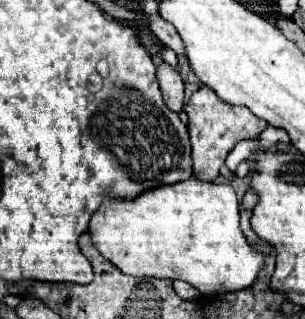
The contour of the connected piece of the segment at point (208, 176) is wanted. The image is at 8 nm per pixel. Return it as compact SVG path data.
M200 87L192 93L184 111L188 113L188 131L192 143L192 173L202 181L216 181L220 177L220 167L224 165L226 155L234 149L240 139L256 137L260 131L268 127L268 123L256 117L246 107L232 107L216 97L216 93L208 87Z

